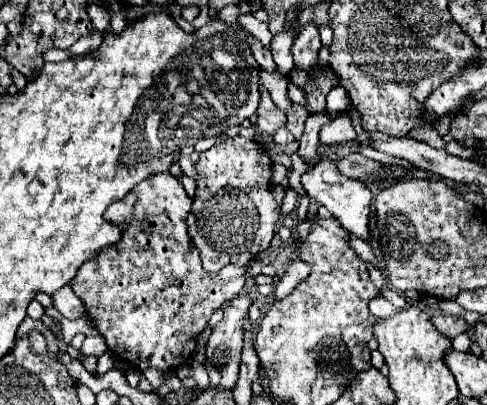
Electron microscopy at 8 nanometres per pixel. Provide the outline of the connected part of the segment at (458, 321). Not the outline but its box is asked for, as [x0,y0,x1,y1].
[431,314,471,338]

